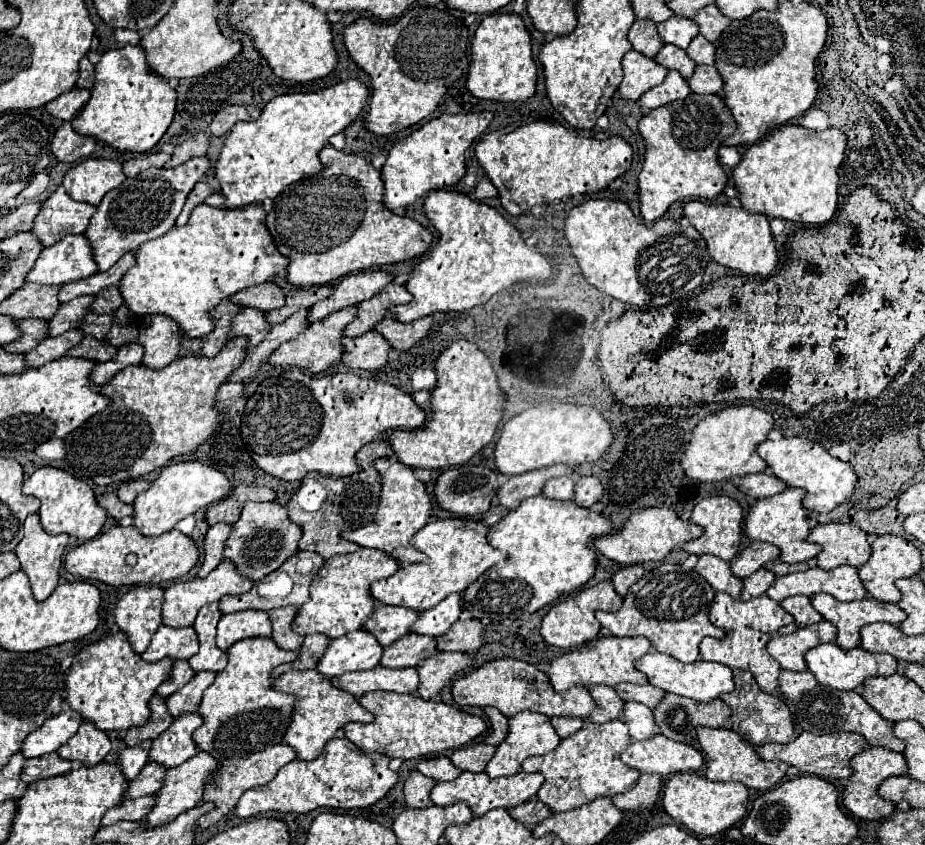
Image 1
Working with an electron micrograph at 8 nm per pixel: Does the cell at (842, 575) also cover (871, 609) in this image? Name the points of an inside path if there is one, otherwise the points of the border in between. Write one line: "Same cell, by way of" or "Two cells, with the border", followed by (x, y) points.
Two cells, with the border (811, 597), (813, 597), (815, 594), (827, 593), (831, 596), (834, 596), (837, 600), (843, 602), (863, 600), (863, 598), (868, 597)

